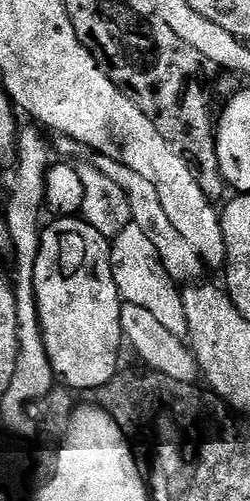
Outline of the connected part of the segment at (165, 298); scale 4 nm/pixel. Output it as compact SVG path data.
M133 225L126 227L112 240L110 260L116 289L125 302L140 305L140 309L148 309L148 313L152 313L152 317L156 317L156 321L160 321L160 325L168 329L168 333L189 336L188 317L184 317L184 301L179 284L164 269L160 253L156 253L152 241L144 237L139 227Z

